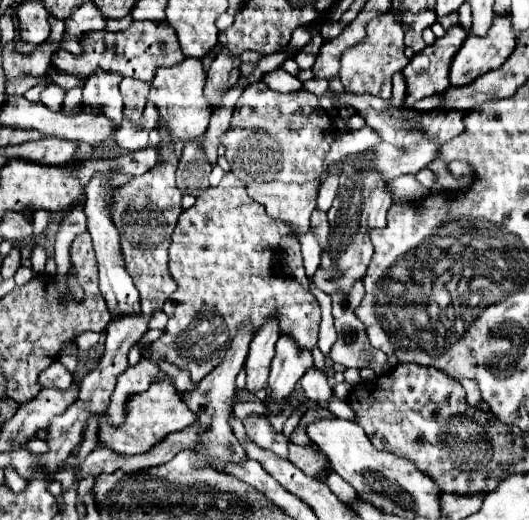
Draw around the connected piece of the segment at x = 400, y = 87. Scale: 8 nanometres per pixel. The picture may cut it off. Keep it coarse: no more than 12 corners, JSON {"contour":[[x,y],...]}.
{"contour":[[402,71],[392,77],[391,105],[402,104],[406,85]]}

